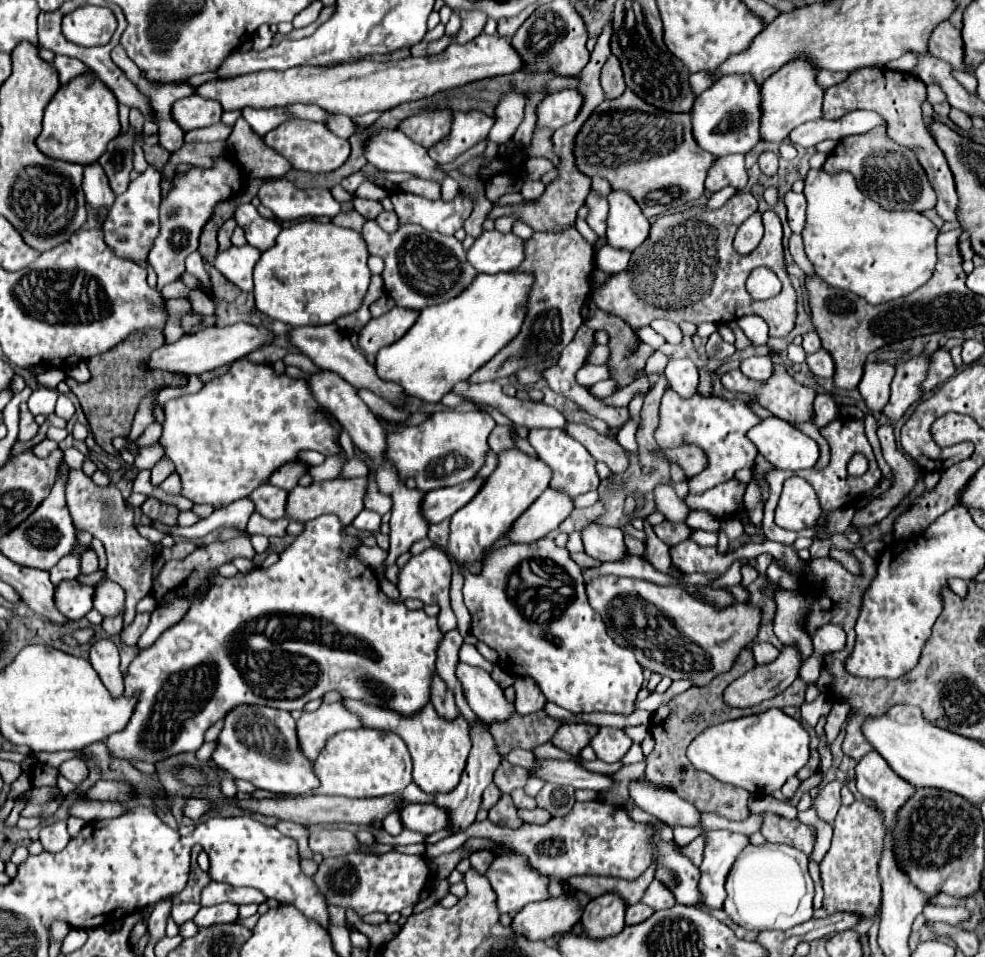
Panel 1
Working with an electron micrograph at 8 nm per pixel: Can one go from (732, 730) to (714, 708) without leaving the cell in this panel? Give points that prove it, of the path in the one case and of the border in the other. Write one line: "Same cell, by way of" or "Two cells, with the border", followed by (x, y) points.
Two cells, with the border (691, 742), (708, 727), (767, 711)

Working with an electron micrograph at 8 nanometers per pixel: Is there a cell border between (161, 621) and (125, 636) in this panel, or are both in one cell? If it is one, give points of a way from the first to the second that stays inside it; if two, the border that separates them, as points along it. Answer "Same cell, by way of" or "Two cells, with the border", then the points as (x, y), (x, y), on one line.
Two cells, with the border (135, 646), (138, 642), (138, 639), (140, 638), (140, 635), (144, 633), (144, 631), (148, 628), (148, 625), (150, 624), (151, 613)

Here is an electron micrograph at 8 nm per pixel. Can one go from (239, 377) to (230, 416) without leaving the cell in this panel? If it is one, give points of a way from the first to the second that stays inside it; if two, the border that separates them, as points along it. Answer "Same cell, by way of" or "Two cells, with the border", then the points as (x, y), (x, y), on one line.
Same cell, by way of (240, 396)

